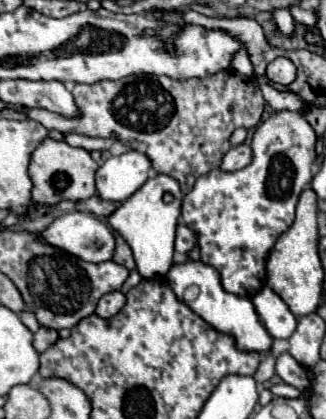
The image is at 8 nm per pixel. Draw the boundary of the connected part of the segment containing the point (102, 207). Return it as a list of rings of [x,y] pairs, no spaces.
[[[93,195],[91,199],[85,199],[85,201],[79,201],[79,203],[77,203],[77,209],[85,211],[85,213],[93,213],[93,215],[97,215],[99,219],[107,219],[117,207],[119,207],[119,203],[103,201],[103,199],[99,199],[99,195]]]

